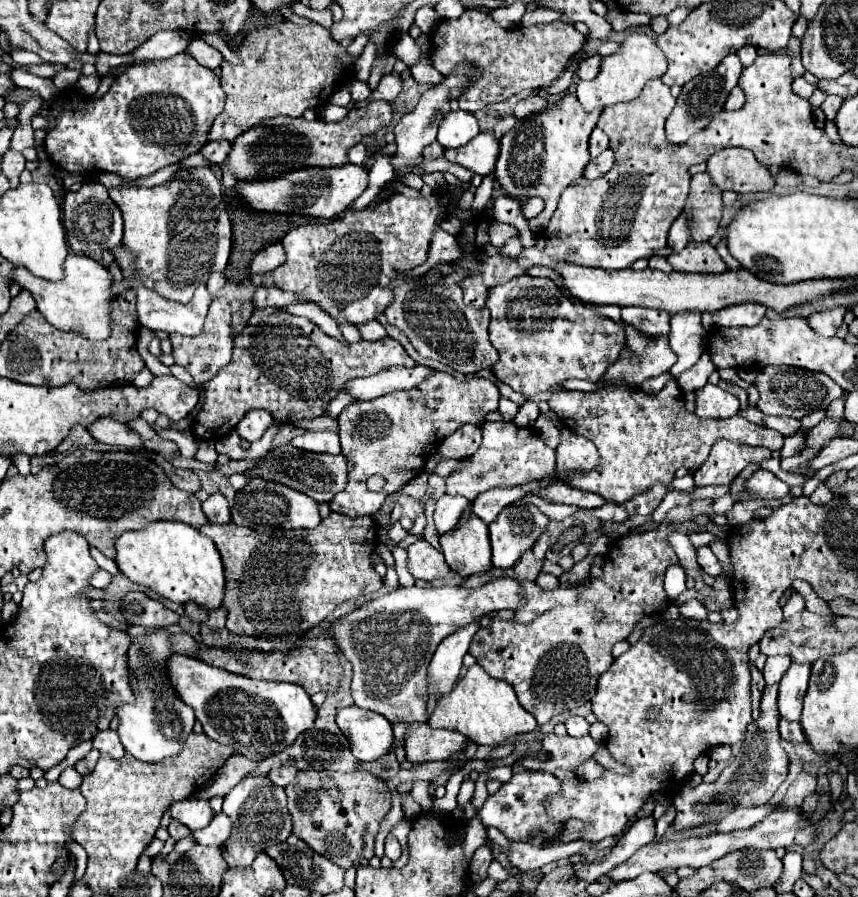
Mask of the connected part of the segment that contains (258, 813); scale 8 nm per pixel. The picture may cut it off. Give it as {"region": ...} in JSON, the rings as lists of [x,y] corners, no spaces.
{"region":[[[247,775],[241,783],[237,783],[223,801],[223,813],[231,817],[235,823],[235,831],[227,843],[223,843],[223,857],[229,867],[247,867],[253,863],[255,855],[263,851],[263,843],[277,843],[291,835],[291,815],[287,811],[285,789],[271,783],[269,777],[263,775]]]}

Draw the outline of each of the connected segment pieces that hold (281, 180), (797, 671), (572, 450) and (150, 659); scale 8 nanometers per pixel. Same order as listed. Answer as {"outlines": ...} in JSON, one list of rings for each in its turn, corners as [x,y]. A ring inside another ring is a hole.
{"outlines":[[[[341,165],[341,167],[309,167],[295,173],[281,175],[277,179],[269,181],[257,181],[257,183],[237,183],[235,189],[241,195],[241,199],[255,209],[261,211],[277,211],[277,213],[299,213],[299,215],[311,215],[321,219],[333,219],[341,211],[345,211],[355,199],[363,195],[363,191],[369,185],[369,171],[359,165]]],[[[793,661],[787,673],[779,683],[779,713],[783,719],[799,721],[801,717],[801,703],[807,691],[811,665]]],[[[563,427],[561,429],[561,443],[557,445],[557,465],[559,471],[589,471],[597,467],[599,453],[593,447],[593,441],[587,437]]],[[[165,627],[131,639],[127,651],[127,667],[129,673],[137,679],[137,691],[133,691],[135,701],[121,703],[115,715],[119,717],[117,733],[125,751],[129,751],[139,761],[155,763],[179,753],[179,747],[183,747],[183,739],[187,739],[187,735],[193,731],[195,713],[175,693],[167,675],[167,661],[171,655],[171,633]]]]}

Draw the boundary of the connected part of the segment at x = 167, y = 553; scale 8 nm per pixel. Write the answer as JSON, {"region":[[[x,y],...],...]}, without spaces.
{"region":[[[151,521],[139,531],[125,531],[115,539],[115,551],[115,563],[129,581],[149,587],[165,599],[175,603],[195,599],[209,609],[219,607],[223,601],[225,577],[217,547],[187,523]]]}

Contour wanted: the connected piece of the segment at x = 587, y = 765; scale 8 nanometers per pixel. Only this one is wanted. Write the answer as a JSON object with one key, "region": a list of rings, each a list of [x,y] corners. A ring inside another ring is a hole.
{"region":[[[587,759],[587,761],[581,761],[581,765],[577,765],[577,775],[581,779],[597,779],[601,771],[603,767],[595,759]]]}

